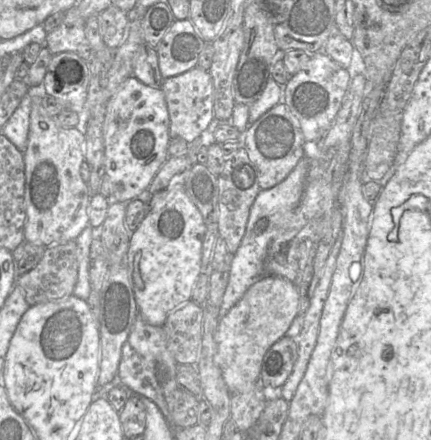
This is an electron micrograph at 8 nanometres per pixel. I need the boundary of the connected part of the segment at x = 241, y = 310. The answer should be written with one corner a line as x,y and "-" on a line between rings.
265,275
251,285
242,298
218,321
215,334
217,352
215,362
230,394
249,392
260,383
260,371
264,355
280,338
286,335
299,310
299,291
289,280
273,275

